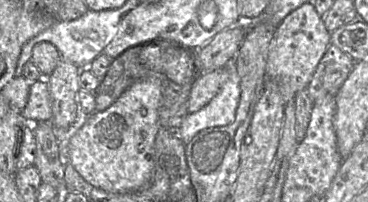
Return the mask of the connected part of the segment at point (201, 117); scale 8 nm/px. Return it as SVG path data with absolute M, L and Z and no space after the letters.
M236 56L223 68L227 71L228 78L220 91L201 110L188 113L183 118L179 133L184 144L205 129L223 127L234 121L241 94Z

